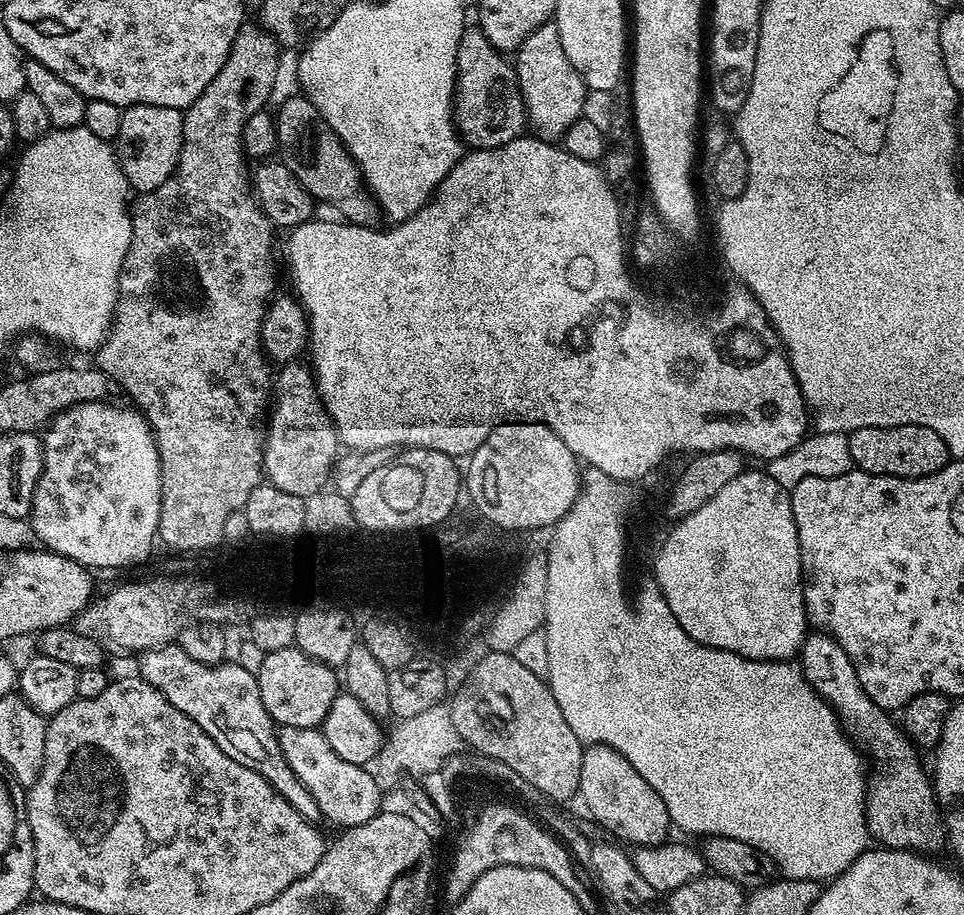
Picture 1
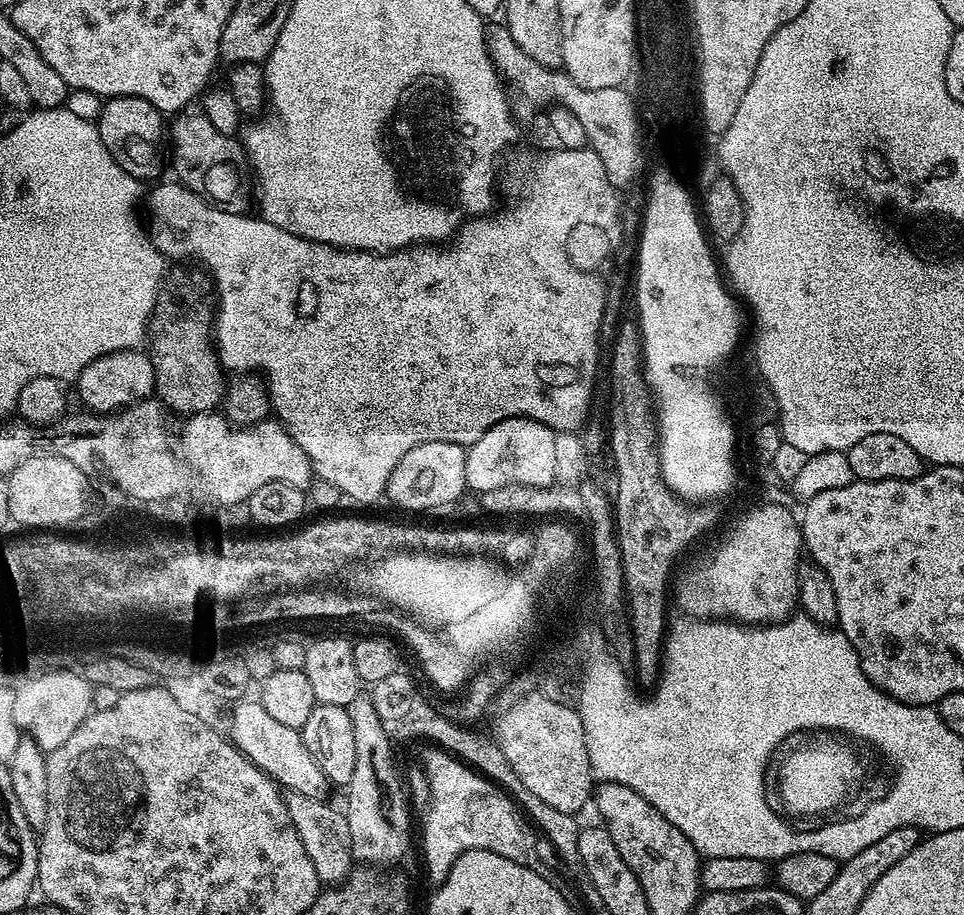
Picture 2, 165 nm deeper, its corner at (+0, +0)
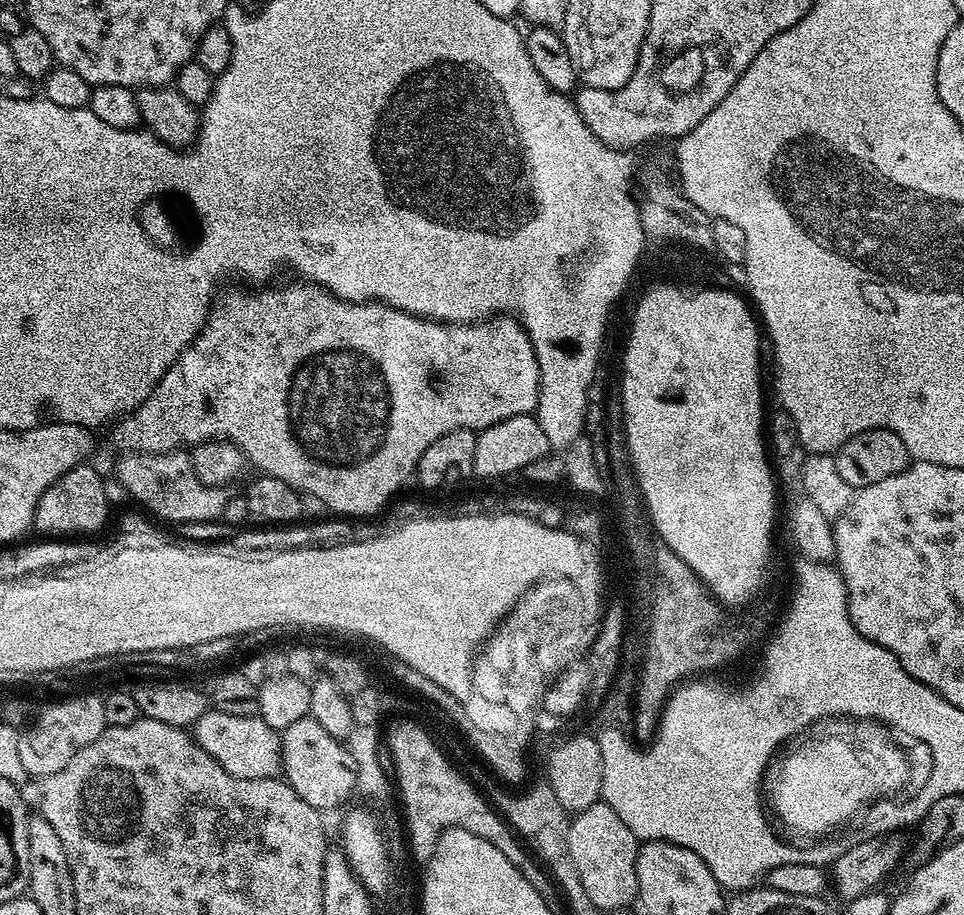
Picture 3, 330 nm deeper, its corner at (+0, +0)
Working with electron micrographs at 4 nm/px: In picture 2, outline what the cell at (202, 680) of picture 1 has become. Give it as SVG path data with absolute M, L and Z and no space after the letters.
M285 791L283 797L290 822L294 822L294 830L298 830L298 838L302 838L302 847L310 857L310 862L314 862L321 885L339 885L354 868L350 822L346 822L343 811L339 807L331 808L327 799L306 798L306 794Z

